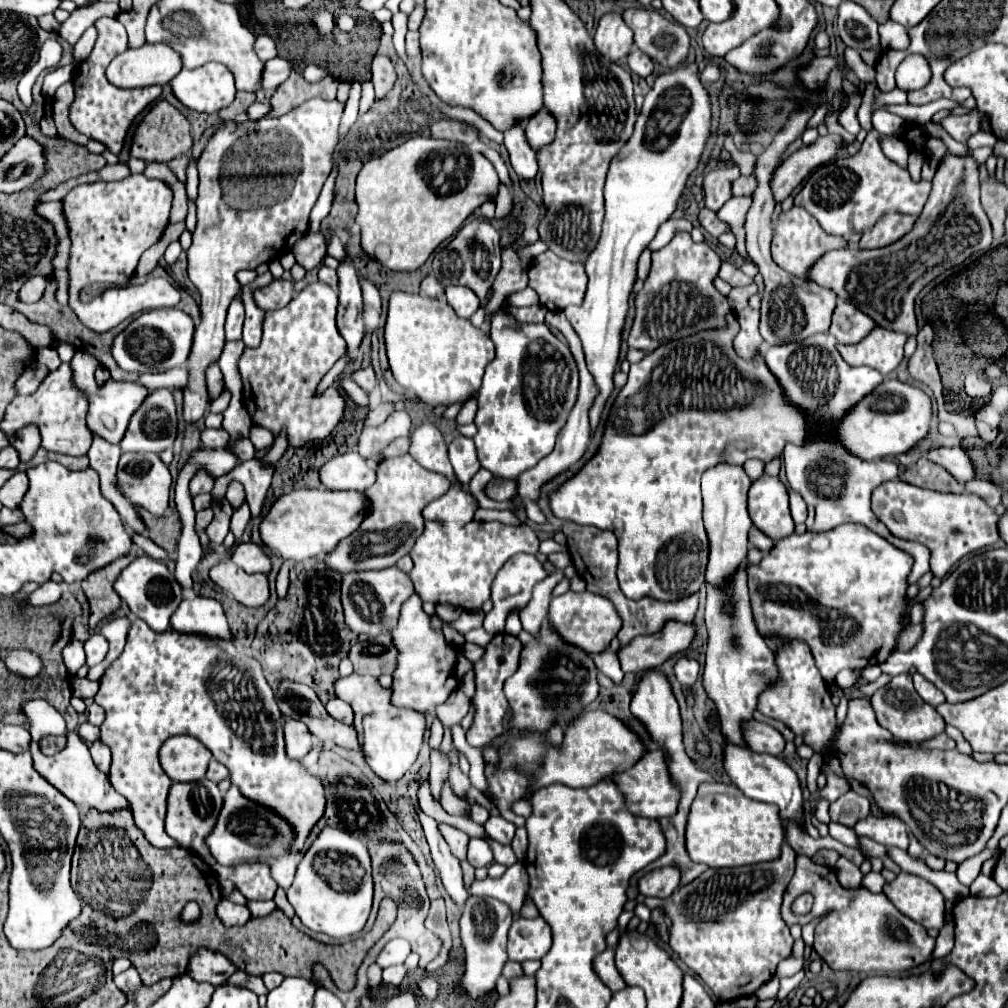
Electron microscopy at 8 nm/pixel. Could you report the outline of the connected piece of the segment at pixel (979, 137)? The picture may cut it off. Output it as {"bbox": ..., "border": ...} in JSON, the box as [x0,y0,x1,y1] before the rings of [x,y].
{"bbox":[966,131,997,152],"border":[[[980,131],[972,135],[967,140],[966,145],[969,151],[972,152],[976,148],[983,147],[983,146],[987,146],[993,149],[996,142],[997,142],[997,138],[995,137],[993,133]]]}

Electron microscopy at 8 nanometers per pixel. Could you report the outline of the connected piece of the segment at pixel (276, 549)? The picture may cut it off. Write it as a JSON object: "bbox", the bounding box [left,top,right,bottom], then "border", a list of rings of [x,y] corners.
{"bbox":[259,490,365,562],"border":[[[293,490],[279,496],[259,524],[263,544],[281,558],[303,562],[331,552],[337,542],[349,536],[365,518],[365,498],[361,492],[345,490]]]}

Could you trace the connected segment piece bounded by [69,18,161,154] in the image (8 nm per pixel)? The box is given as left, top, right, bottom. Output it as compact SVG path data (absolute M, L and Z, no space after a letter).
M99 18L95 22L95 28L97 28L97 42L93 46L93 52L75 68L75 74L73 74L75 100L69 108L69 120L75 130L79 130L91 140L101 140L101 144L105 144L109 152L119 154L129 124L149 102L159 98L161 86L121 90L109 84L105 78L105 68L109 66L113 56L119 56L121 52L127 50L127 32L117 18Z

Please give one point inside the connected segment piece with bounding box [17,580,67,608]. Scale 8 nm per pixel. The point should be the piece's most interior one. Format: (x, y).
(48, 593)

